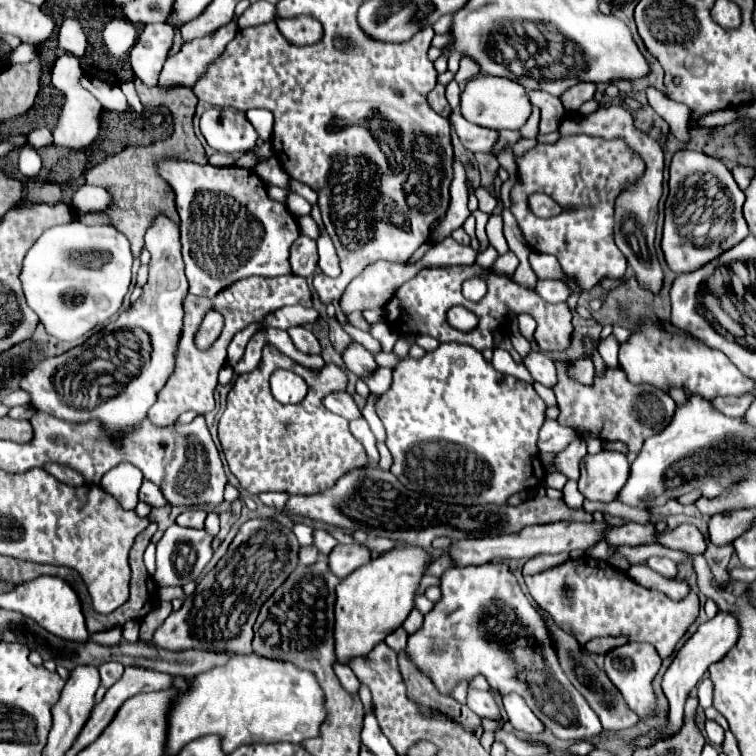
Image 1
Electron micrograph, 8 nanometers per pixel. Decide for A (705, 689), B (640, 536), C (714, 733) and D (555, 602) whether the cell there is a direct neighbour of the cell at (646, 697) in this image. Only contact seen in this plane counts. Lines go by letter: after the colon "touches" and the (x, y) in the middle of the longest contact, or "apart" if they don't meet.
A: apart
B: apart
C: apart
D: touches (648, 643)

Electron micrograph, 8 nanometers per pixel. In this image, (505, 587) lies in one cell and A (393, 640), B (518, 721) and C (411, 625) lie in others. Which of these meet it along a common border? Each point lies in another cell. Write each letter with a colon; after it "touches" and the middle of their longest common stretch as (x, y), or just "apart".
A: touches (406, 642)
B: touches (528, 707)
C: touches (419, 627)

